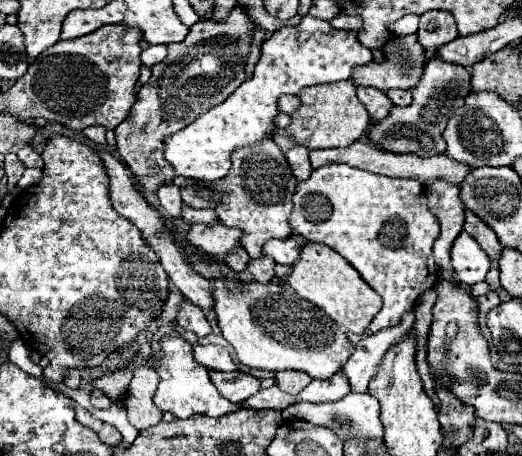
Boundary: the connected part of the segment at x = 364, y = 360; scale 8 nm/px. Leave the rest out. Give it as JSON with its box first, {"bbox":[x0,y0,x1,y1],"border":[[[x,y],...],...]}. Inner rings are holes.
{"bbox":[343,311,415,393],"border":[[[409,311],[407,315],[403,315],[397,327],[383,329],[375,335],[363,335],[359,339],[355,353],[343,367],[343,373],[347,375],[353,393],[367,391],[367,385],[375,375],[375,371],[379,369],[379,363],[387,353],[387,349],[399,343],[399,339],[403,339],[403,335],[407,335],[413,329],[413,323],[415,323],[415,313]]]}

